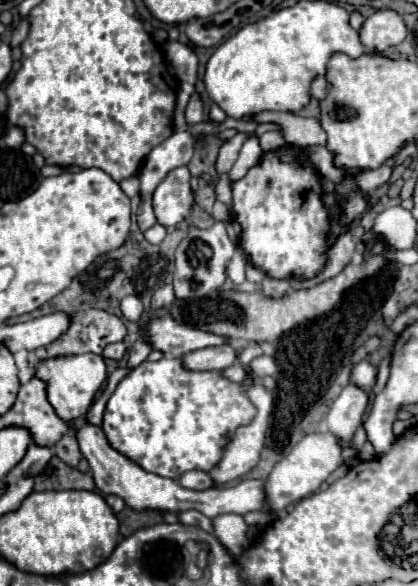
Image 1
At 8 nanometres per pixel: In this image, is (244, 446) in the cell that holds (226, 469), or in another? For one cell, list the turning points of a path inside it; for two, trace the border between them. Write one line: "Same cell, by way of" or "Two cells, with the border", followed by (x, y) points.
Same cell, by way of (231, 457)

